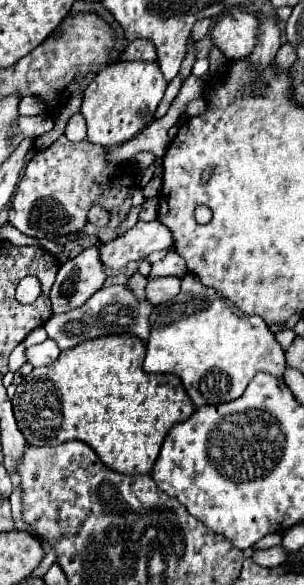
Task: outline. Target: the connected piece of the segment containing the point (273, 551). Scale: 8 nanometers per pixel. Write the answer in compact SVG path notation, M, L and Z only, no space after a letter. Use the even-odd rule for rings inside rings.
M277 545L277 547L271 547L271 549L259 549L259 551L255 551L251 559L255 563L263 565L263 567L273 567L273 565L279 565L281 561L285 561L287 555L285 555L285 549L281 545Z

